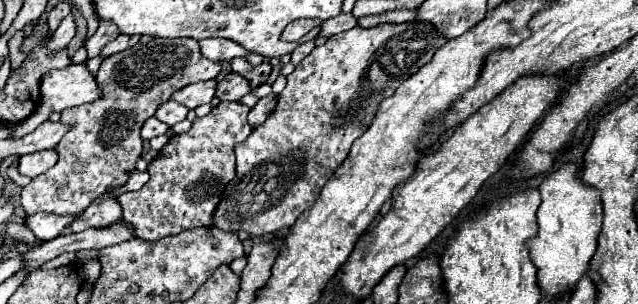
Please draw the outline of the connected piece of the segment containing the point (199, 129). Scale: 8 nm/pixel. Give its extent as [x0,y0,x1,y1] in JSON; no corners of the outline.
[118,102,252,240]

